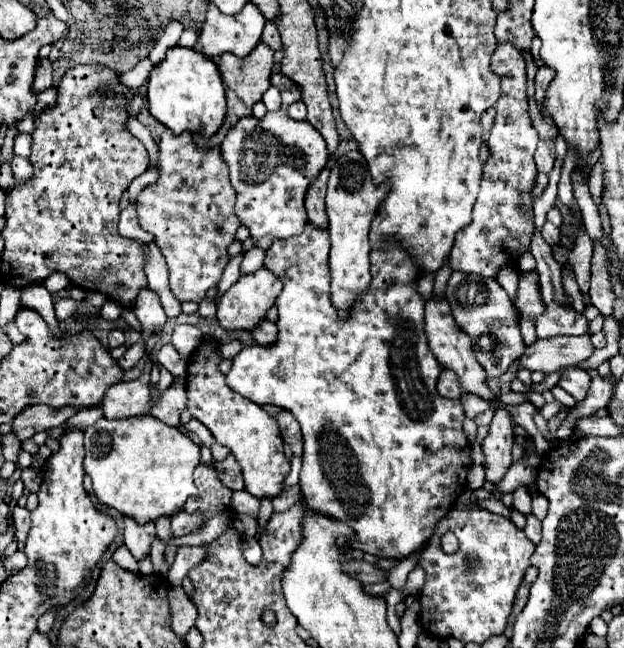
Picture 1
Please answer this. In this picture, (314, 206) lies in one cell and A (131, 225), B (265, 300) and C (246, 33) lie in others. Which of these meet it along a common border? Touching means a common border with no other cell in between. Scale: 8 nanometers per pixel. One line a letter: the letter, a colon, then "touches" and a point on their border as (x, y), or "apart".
A: apart
B: apart
C: apart

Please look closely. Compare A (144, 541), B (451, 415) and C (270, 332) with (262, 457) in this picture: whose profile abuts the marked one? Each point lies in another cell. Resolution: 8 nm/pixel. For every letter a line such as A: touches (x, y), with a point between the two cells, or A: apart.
A: apart
B: touches (239, 393)
C: apart

